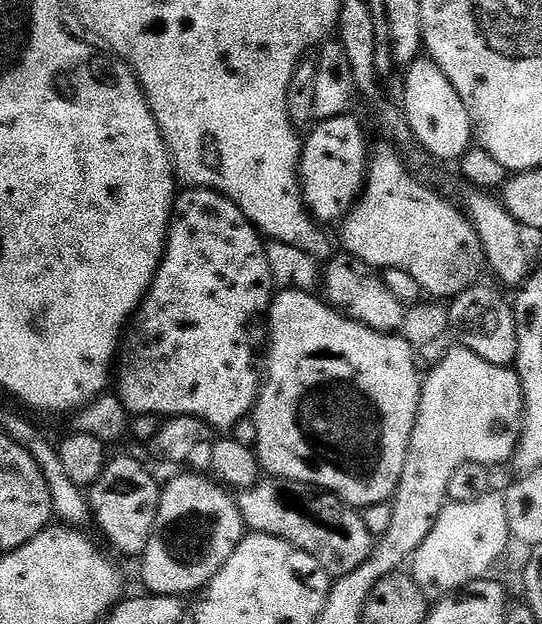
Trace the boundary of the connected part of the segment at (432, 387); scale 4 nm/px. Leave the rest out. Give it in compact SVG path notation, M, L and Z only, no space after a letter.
M456 349L448 353L448 356L441 360L436 365L432 366L427 371L427 380L422 380L421 390L417 395L417 410L415 412L415 424L411 427L411 436L407 439L407 450L401 460L401 466L397 471L397 482L393 487L393 494L389 500L389 504L392 509L392 520L389 523L389 529L387 531L387 539L382 536L378 536L383 541L383 547L373 547L373 550L364 558L362 561L367 564L364 567L361 563L358 565L363 569L363 575L380 575L382 580L386 580L388 577L394 576L399 571L398 567L408 562L411 555L414 553L418 546L425 541L428 534L430 534L433 520L436 518L435 515L435 494L440 494L441 488L444 486L445 477L450 475L451 472L466 468L467 463L499 463L503 458L508 458L509 452L513 447L513 439L507 436L507 418L511 415L511 395L507 392L507 387L503 384L503 379L498 370L492 369L488 364L478 360L474 355L462 350Z

